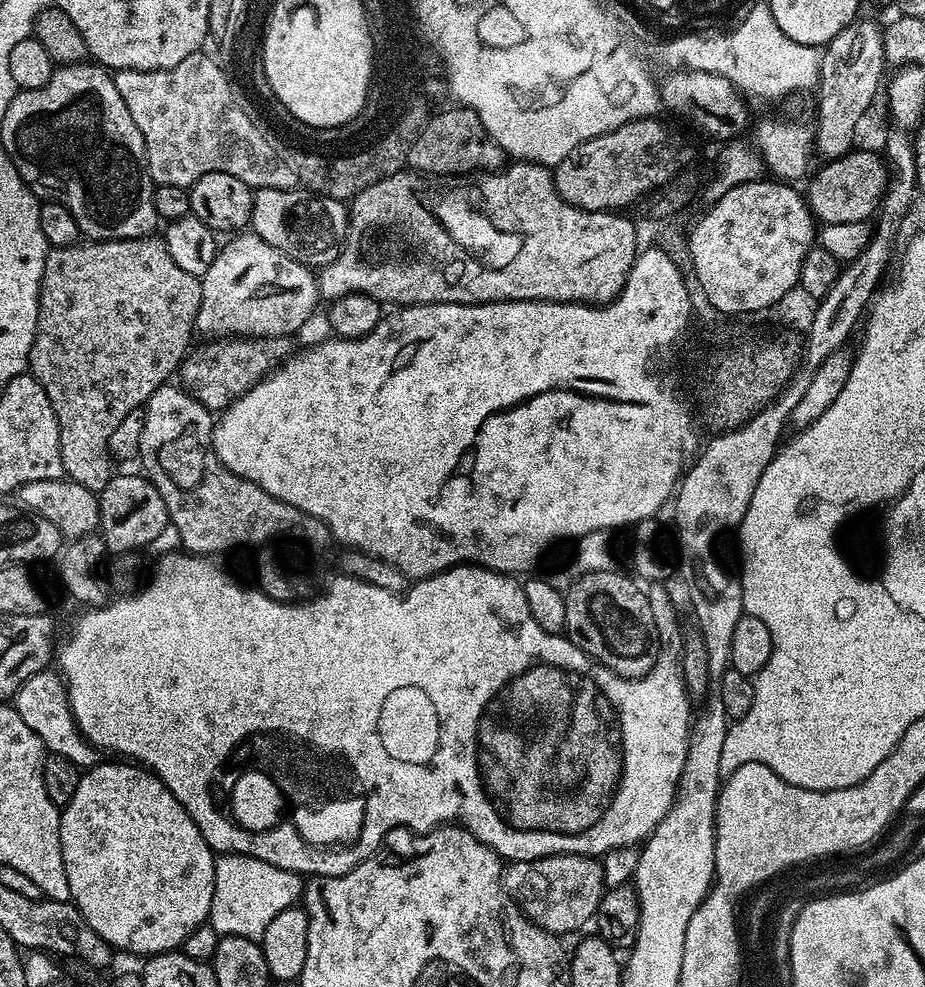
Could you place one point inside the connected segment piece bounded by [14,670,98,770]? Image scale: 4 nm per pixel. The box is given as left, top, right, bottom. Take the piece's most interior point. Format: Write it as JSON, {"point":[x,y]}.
{"point":[42,702]}

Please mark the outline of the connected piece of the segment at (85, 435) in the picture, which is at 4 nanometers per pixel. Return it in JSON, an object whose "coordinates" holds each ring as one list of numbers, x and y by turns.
{"coordinates":[[159,235,141,236,139,240,93,240,77,242,64,247,53,247,46,258,46,266,42,274,40,287,40,309,38,310,38,326,36,337,30,350,28,366,30,374,46,390,46,398,50,398,50,406,58,418,60,427,60,449,62,450,62,466,64,476,78,482,78,486,86,486,86,490,99,493,112,481,114,475,114,457,109,451,108,443,122,418,130,411,147,404,149,398,166,383,177,375,178,369,184,363,184,357,189,355,193,347,192,336,196,332,196,315,202,302,202,286,200,277,186,274,174,258,170,258,170,250,166,250,163,239]]}

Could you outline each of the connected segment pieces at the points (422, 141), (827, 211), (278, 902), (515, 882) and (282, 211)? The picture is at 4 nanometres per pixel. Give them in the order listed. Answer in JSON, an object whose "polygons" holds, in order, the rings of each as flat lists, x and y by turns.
{"polygons":[[[452,106,449,112,440,112,431,117,416,136,408,152,407,163,415,171,441,178,464,178,469,174,487,174,503,169,506,153,482,126,482,118,473,108]],[[853,150,821,165,807,181,808,192,806,188,808,209,821,225,867,221,879,209,880,200,888,188,888,165,883,155]],[[233,852,217,855,214,898,208,920,220,936,241,936,259,941,266,934,266,926,270,926,270,922,274,922,282,910,293,907,303,897,305,883,305,877,300,873,282,870,282,866,270,866,270,862,262,862,262,858]],[[543,856,537,860,513,860,503,869,504,888,520,911,540,928,553,934,576,932,591,921,606,891,600,860,594,856]],[[257,188,252,193,251,231,255,232,262,242,285,252,290,258,309,266,332,264,340,252,344,236,348,232,348,208,345,201,335,200,307,190,296,188]]]}

